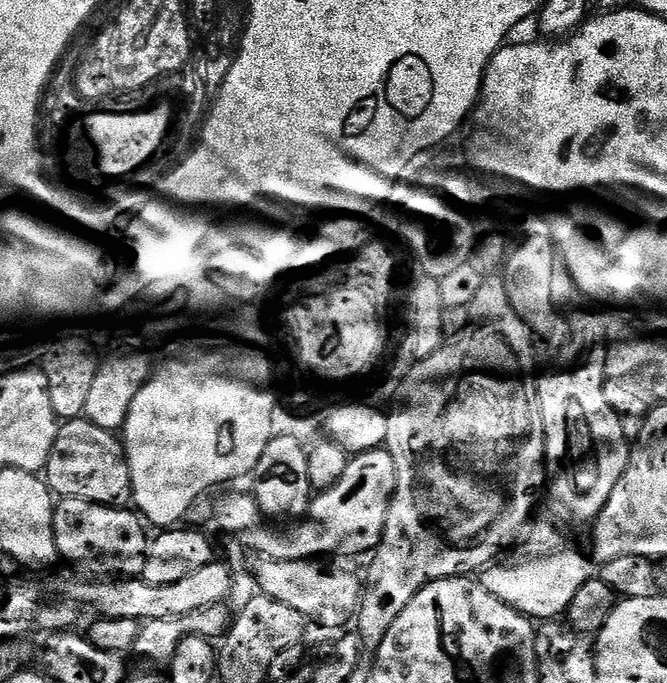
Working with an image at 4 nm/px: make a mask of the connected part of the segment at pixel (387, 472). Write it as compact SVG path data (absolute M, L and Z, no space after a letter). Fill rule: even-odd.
M373 455L365 459L365 464L349 463L339 483L333 488L321 491L313 499L304 524L293 536L283 536L272 528L260 524L262 513L255 495L232 496L220 508L220 528L228 536L233 536L244 548L257 552L257 557L265 560L312 560L324 558L320 556L360 556L363 552L375 553L384 537L384 524L388 518L388 511L392 506L392 496L396 493L396 471L394 462L387 455Z

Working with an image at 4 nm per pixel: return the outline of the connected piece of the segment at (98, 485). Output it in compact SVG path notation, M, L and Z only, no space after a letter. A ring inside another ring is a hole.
M87 418L69 420L61 427L48 459L46 483L57 497L65 500L85 500L121 509L132 500L132 475L121 441Z

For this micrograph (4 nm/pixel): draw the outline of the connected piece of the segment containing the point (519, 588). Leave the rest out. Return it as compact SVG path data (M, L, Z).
M555 551L544 554L541 560L530 560L526 564L508 564L505 568L492 566L483 573L484 588L506 606L518 610L533 622L552 622L567 613L570 602L574 602L574 594L582 590L587 580L597 575L598 568L587 555L580 552Z

